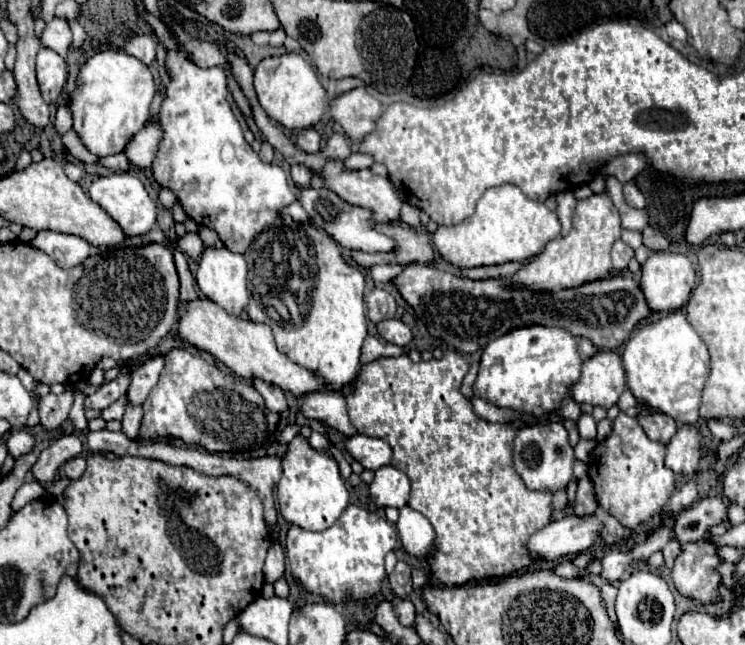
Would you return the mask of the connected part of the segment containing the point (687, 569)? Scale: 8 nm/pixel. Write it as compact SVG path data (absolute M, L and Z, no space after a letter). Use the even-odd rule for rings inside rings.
M709 542L683 544L683 552L677 556L675 566L671 570L671 580L675 588L699 604L707 604L715 600L715 592L719 586L719 574L715 566L719 558L715 554L717 546Z

